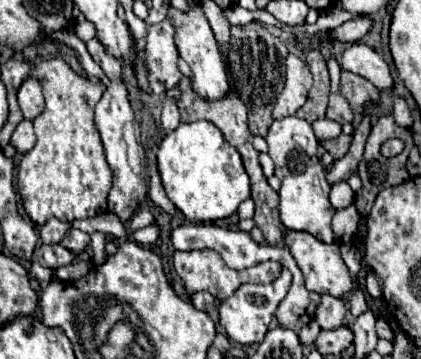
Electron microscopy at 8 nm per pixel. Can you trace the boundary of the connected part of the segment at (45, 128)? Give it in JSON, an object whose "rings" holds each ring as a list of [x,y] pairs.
{"rings":[[[62,58],[42,60],[36,66],[36,76],[42,84],[46,108],[34,120],[36,146],[24,154],[18,168],[18,188],[26,214],[36,226],[42,226],[48,218],[74,222],[108,212],[112,176],[94,128],[94,108],[106,86],[96,78],[90,80],[74,72]]]}

